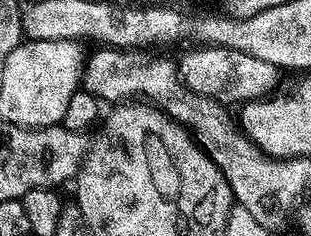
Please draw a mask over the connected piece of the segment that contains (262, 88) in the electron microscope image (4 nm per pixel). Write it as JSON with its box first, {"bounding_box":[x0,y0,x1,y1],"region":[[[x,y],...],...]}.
{"bounding_box":[180,45,276,104],"region":[[[203,45],[203,50],[190,50],[180,61],[180,73],[183,82],[198,94],[215,98],[223,104],[230,102],[246,102],[262,100],[273,95],[274,74],[276,67],[266,60],[244,51],[236,51],[230,47]]]}

